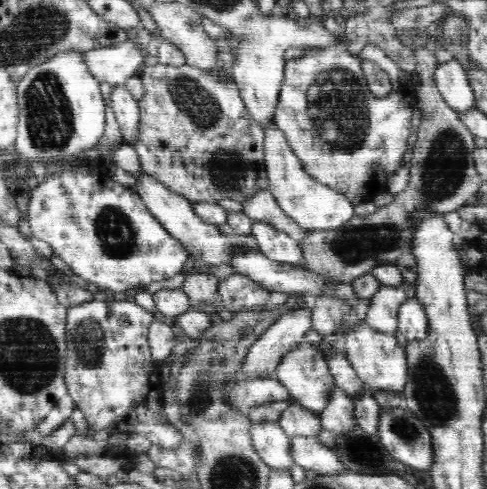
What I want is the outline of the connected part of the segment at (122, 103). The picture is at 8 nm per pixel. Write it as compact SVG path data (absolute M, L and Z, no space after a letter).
M124 85L113 87L111 106L120 126L124 143L133 146L138 143L139 111L136 98Z

